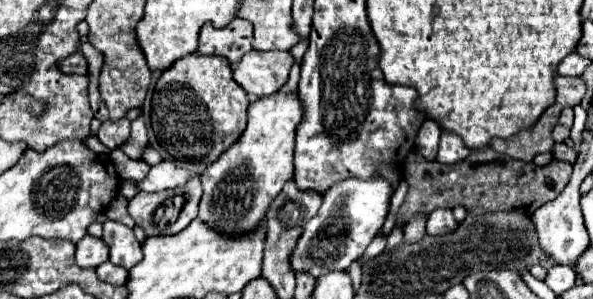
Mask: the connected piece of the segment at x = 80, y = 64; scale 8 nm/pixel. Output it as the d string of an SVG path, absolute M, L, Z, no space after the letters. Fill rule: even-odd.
M82 52L72 54L70 58L62 60L62 70L72 72L72 74L88 74L88 62L86 62L86 56L84 56Z

